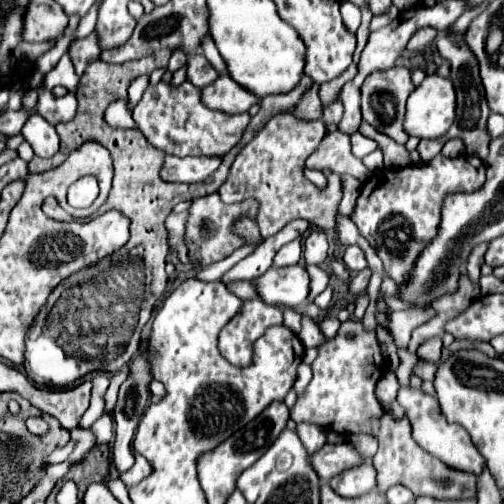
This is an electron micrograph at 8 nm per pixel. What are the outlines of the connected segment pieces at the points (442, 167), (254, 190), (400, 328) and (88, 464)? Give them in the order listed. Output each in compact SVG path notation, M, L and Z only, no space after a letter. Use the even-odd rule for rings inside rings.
M438 155L424 165L408 165L394 171L380 169L364 183L350 219L356 223L362 237L374 249L380 249L386 275L402 287L408 281L420 253L438 235L444 197L458 191L474 193L482 189L484 181L486 165L474 155L460 155L454 159Z
M314 83L314 87L308 91L308 95L304 95L300 105L292 111L296 117L310 119L310 131L296 125L294 121L298 121L298 119L290 113L274 115L262 127L262 131L246 147L240 149L240 153L236 155L236 159L230 167L228 179L218 189L218 195L222 197L224 203L238 203L244 199L256 199L260 203L258 227L260 227L260 235L264 239L278 233L288 221L292 221L296 217L308 219L312 225L316 225L320 229L336 227L334 215L336 215L336 209L342 199L342 177L330 175L328 187L324 191L320 191L316 185L312 185L304 177L305 161L316 151L316 147L320 145L320 141L326 133L324 123L316 121L316 119L320 119L322 109L324 109L318 95L319 89L320 85ZM280 165L282 165L282 173L280 173Z
M432 308L426 311L420 311L420 309L408 309L408 311L398 311L398 313L394 311L390 315L390 329L394 331L398 347L408 345L408 335L412 333L412 329L416 329L418 325L422 325L424 321L432 317L436 317L436 311Z
M96 445L80 463L70 467L70 479L78 485L78 499L82 501L84 491L90 483L106 481L110 473L110 449L108 445Z

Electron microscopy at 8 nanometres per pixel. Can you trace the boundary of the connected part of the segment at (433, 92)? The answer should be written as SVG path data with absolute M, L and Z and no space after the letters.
M426 75L406 105L406 131L420 139L436 139L448 133L454 123L456 95L450 79Z

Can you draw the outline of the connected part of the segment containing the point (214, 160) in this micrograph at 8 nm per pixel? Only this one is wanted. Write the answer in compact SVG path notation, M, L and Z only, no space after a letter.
M166 155L160 171L162 181L168 183L200 183L210 177L220 165L218 157L174 157Z

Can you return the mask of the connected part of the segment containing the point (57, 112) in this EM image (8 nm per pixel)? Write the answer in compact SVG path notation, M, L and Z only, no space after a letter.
M42 91L38 97L36 109L50 121L52 125L58 125L60 121L70 121L76 113L76 97L72 93L66 93L64 97L54 97L50 91Z

